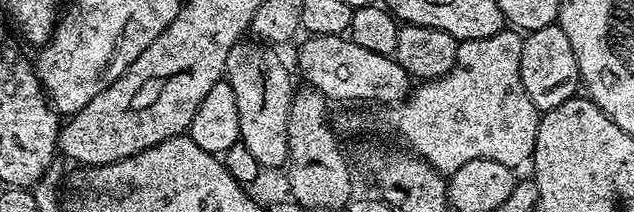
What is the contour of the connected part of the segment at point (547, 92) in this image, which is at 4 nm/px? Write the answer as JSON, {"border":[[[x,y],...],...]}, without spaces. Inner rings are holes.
{"border":[[[558,22],[549,26],[541,26],[541,30],[533,30],[523,36],[521,46],[521,82],[540,113],[553,110],[567,100],[576,99],[581,88],[581,77],[577,66],[577,54],[573,54],[573,45],[569,42],[565,30],[561,30]]]}

